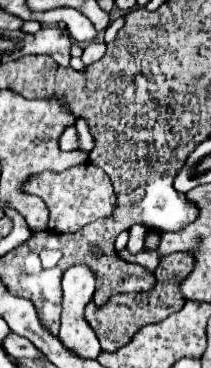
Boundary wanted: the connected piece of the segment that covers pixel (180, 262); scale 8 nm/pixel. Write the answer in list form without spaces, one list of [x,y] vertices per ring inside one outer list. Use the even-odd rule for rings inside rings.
[[[177,252],[175,258],[163,258],[159,268],[155,270],[157,276],[157,284],[153,290],[149,292],[135,292],[135,294],[115,294],[109,298],[109,302],[105,302],[103,306],[95,306],[95,304],[87,304],[85,308],[85,318],[91,324],[91,328],[95,330],[101,348],[107,352],[113,352],[121,346],[125,346],[133,334],[137,330],[141,330],[143,326],[151,324],[151,322],[161,322],[163,318],[167,318],[169,314],[177,312],[183,304],[185,298],[179,292],[179,282],[191,272],[191,268],[195,266],[195,258],[191,256],[191,252]]]

